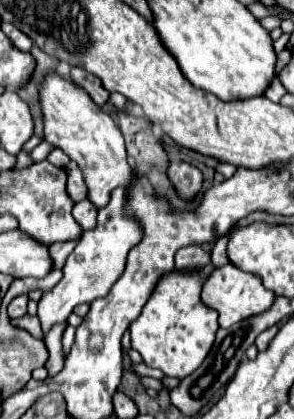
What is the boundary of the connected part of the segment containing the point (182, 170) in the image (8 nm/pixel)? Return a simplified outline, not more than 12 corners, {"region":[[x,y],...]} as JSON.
{"region":[[171,162],[169,178],[183,200],[197,196],[203,184],[199,168]]}

